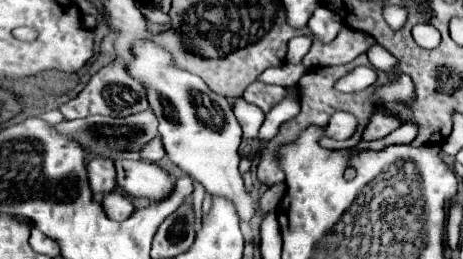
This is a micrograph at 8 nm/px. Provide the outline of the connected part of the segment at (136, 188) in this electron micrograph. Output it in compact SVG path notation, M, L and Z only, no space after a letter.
M115 160L117 186L133 198L159 202L173 192L175 180L157 164L147 160Z

